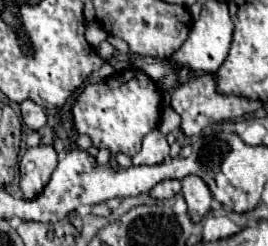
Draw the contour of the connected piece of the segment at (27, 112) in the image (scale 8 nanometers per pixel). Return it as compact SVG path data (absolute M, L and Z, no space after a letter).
M25 100L25 102L21 102L19 106L21 106L21 118L23 118L23 122L25 122L31 130L39 130L39 128L45 126L47 116L45 116L45 110L43 110L39 104L35 104L35 102L31 102L31 100Z

